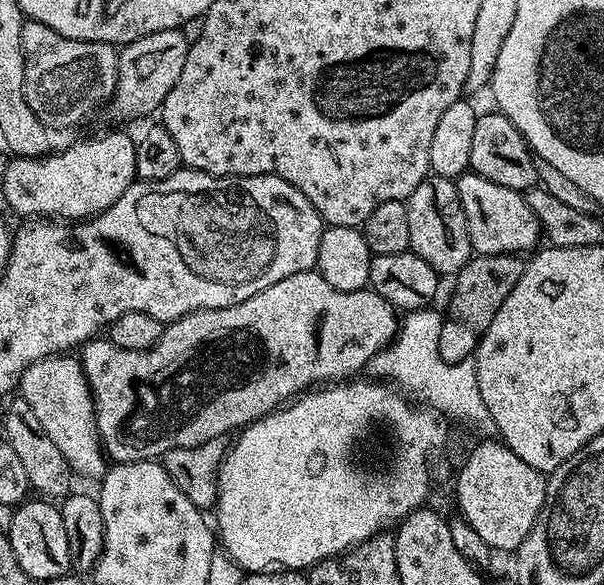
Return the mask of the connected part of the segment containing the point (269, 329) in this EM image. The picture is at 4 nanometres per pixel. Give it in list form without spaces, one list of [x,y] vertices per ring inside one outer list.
[[[313,269],[284,276],[240,304],[186,314],[169,323],[160,340],[146,350],[120,348],[95,336],[80,347],[80,361],[94,398],[102,449],[115,463],[148,462],[161,459],[172,448],[192,448],[229,435],[233,426],[248,426],[311,388],[353,379],[357,370],[365,371],[372,356],[393,342],[399,325],[399,311],[375,290],[340,292]]]

